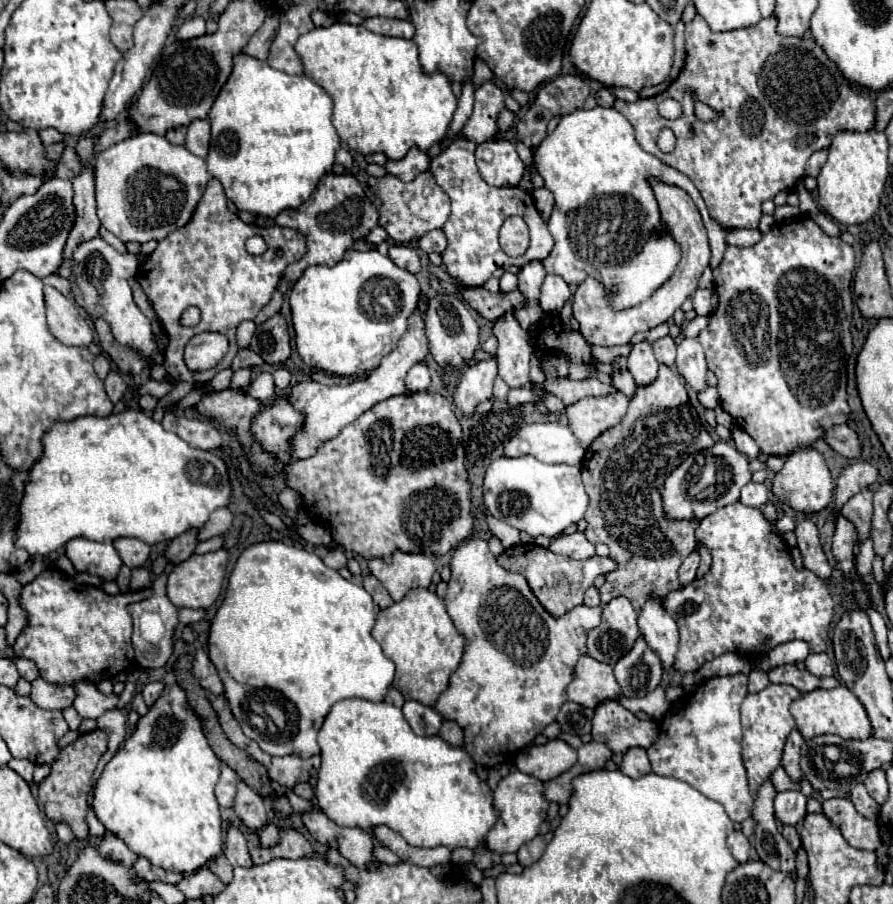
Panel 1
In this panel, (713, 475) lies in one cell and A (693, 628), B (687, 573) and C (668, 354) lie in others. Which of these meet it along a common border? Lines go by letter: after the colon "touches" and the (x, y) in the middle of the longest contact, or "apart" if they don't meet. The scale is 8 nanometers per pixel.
A: touches (718, 508)
B: apart
C: apart

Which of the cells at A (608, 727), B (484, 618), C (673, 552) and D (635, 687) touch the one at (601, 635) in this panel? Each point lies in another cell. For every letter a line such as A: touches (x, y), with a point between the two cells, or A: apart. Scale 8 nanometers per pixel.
A: apart
B: touches (591, 629)
C: touches (624, 597)
D: touches (628, 652)

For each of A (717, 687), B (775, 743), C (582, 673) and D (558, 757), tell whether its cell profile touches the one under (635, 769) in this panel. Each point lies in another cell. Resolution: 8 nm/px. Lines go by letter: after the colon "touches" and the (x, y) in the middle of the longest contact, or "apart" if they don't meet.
A: touches (648, 759)
B: apart
C: apart
D: apart

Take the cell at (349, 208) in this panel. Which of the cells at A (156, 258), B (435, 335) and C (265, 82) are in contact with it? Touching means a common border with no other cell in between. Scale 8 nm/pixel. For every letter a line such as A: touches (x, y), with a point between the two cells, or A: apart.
A: touches (292, 229)
B: apart
C: touches (300, 204)

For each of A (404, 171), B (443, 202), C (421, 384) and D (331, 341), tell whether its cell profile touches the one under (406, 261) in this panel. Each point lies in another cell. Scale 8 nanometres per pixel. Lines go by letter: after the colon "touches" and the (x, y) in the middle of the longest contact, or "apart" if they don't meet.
A: apart
B: touches (403, 244)
C: apart
D: touches (398, 265)

